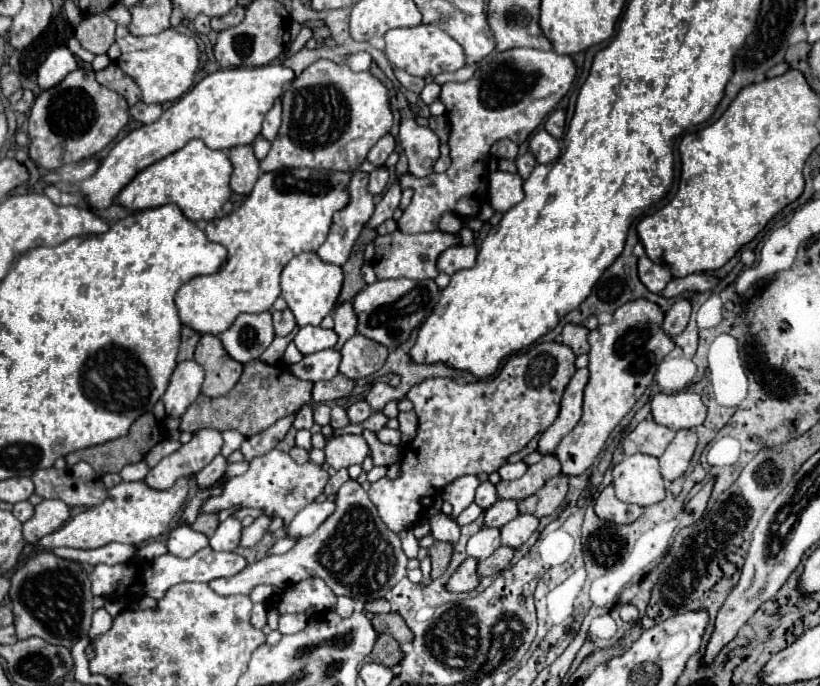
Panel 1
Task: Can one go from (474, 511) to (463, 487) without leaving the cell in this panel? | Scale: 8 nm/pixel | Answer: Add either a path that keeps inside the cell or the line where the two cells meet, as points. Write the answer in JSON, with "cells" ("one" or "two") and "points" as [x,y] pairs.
{"cells":"two","points":[[456,520],[457,517],[466,508],[468,508],[468,506],[470,506],[470,504],[474,503]]}

